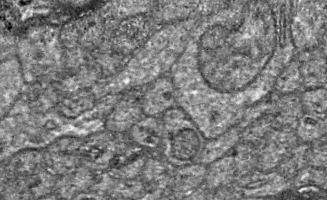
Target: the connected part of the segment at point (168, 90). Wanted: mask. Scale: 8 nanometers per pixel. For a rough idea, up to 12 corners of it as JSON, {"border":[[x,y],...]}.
{"border":[[169,75],[144,89],[144,116],[160,117],[175,106]]}

